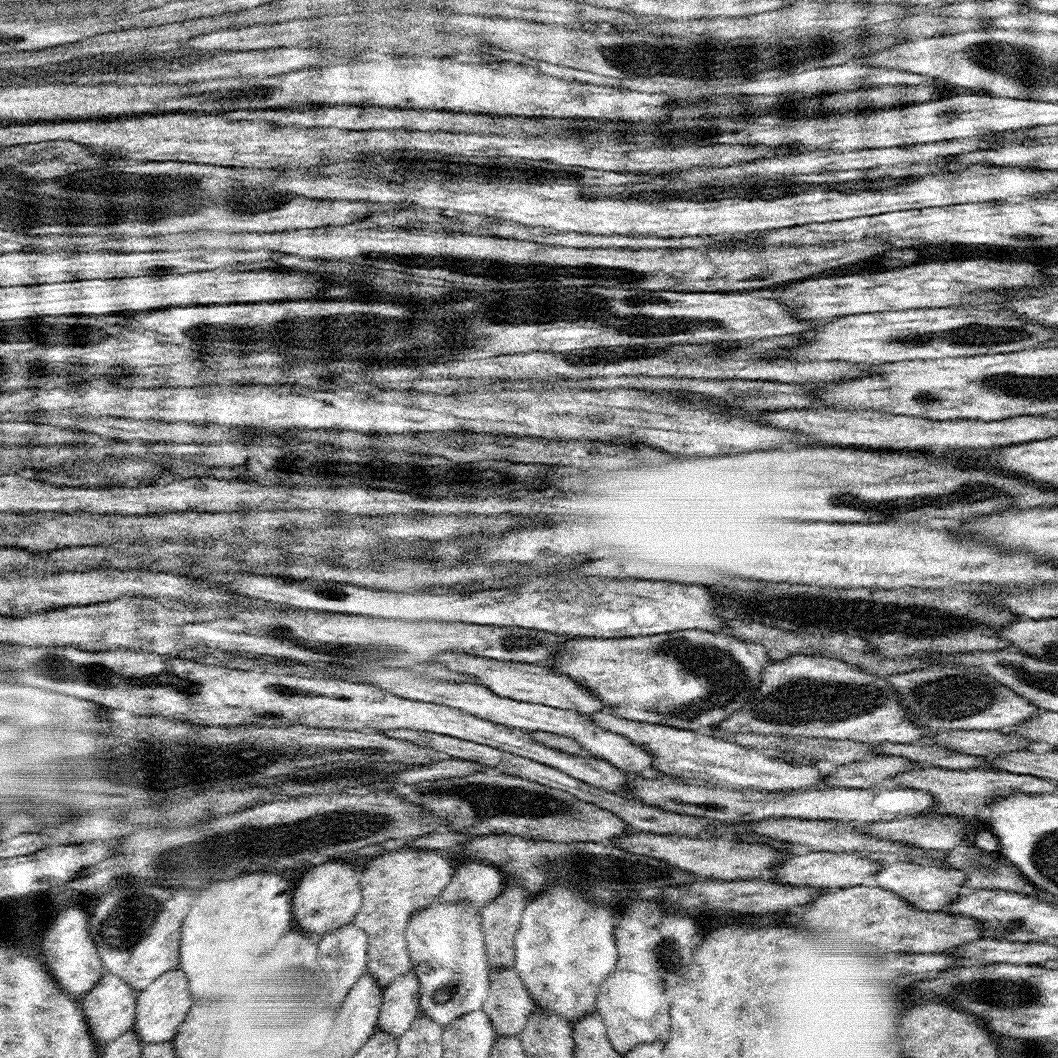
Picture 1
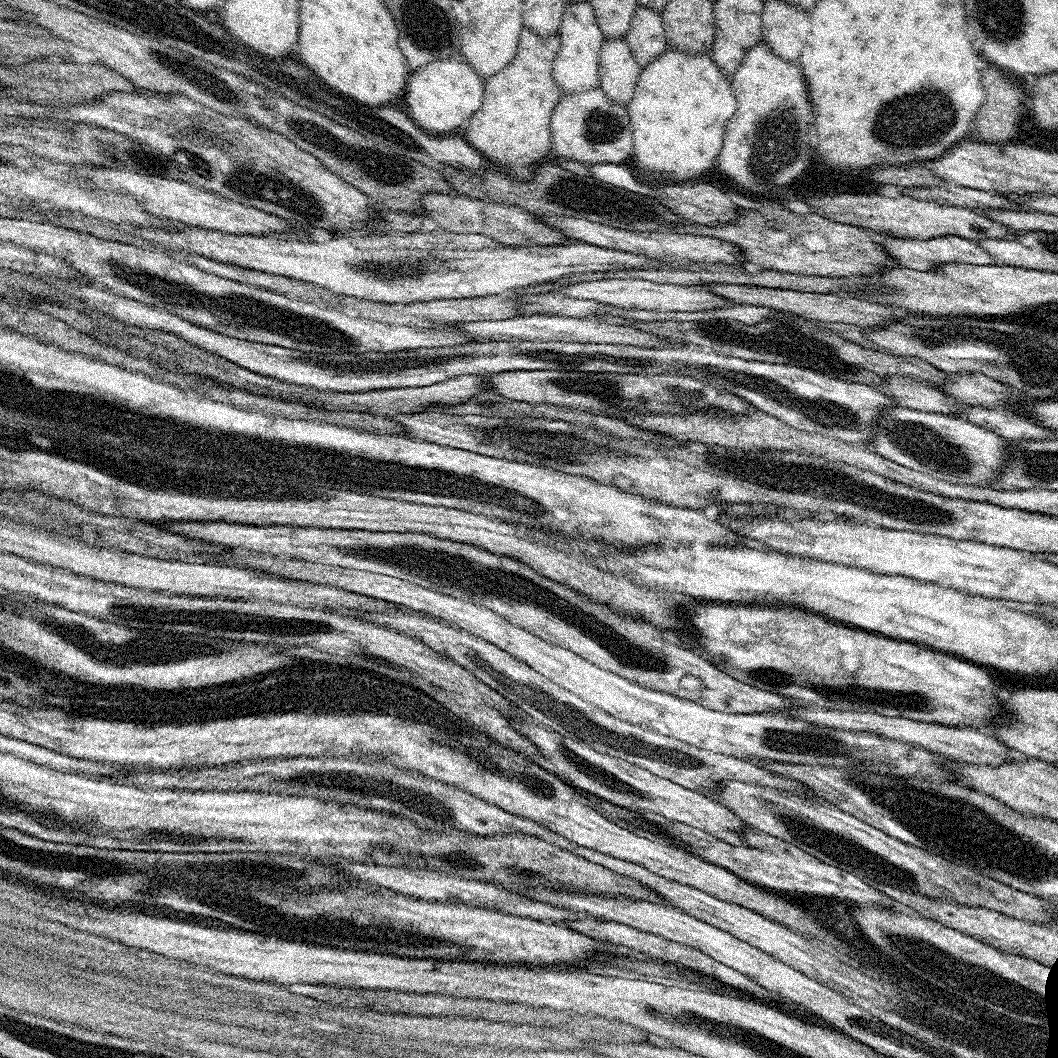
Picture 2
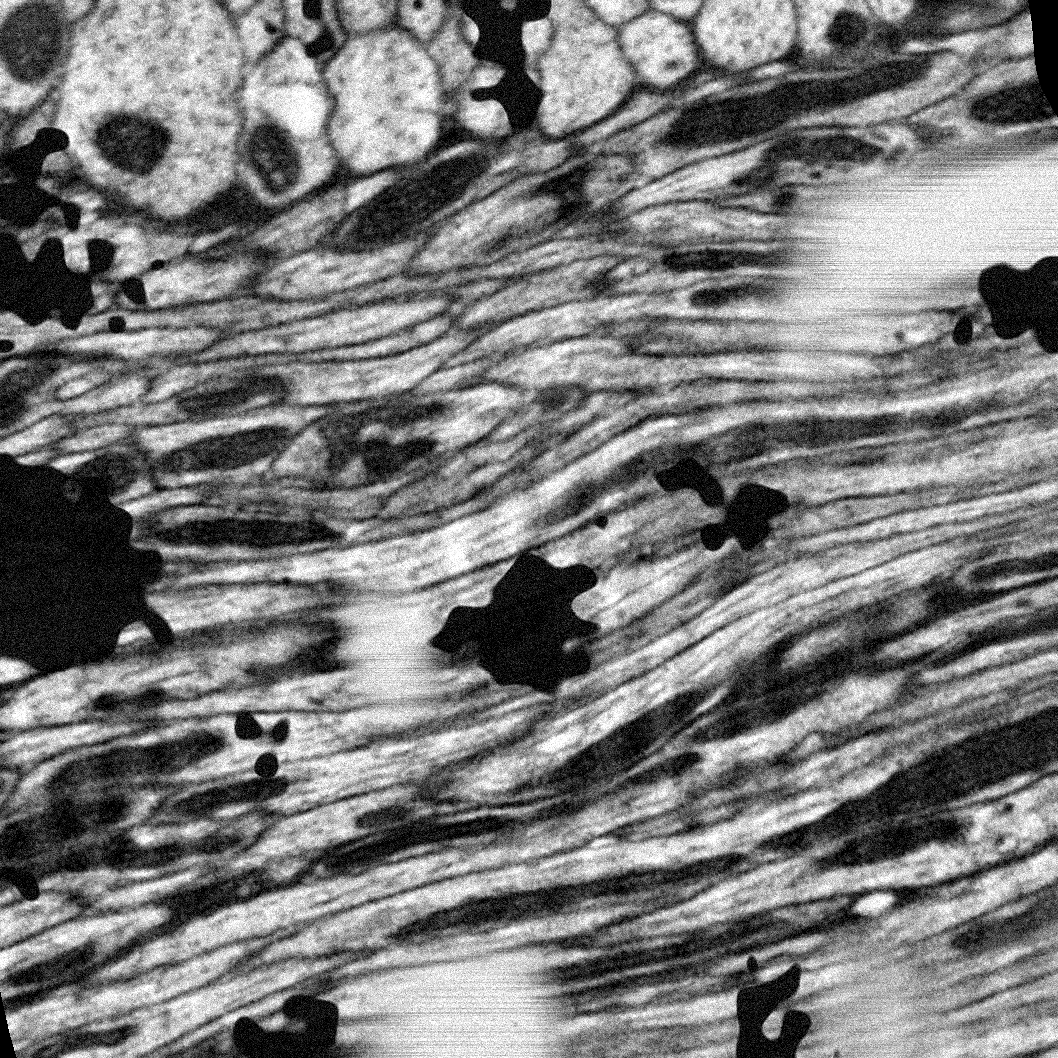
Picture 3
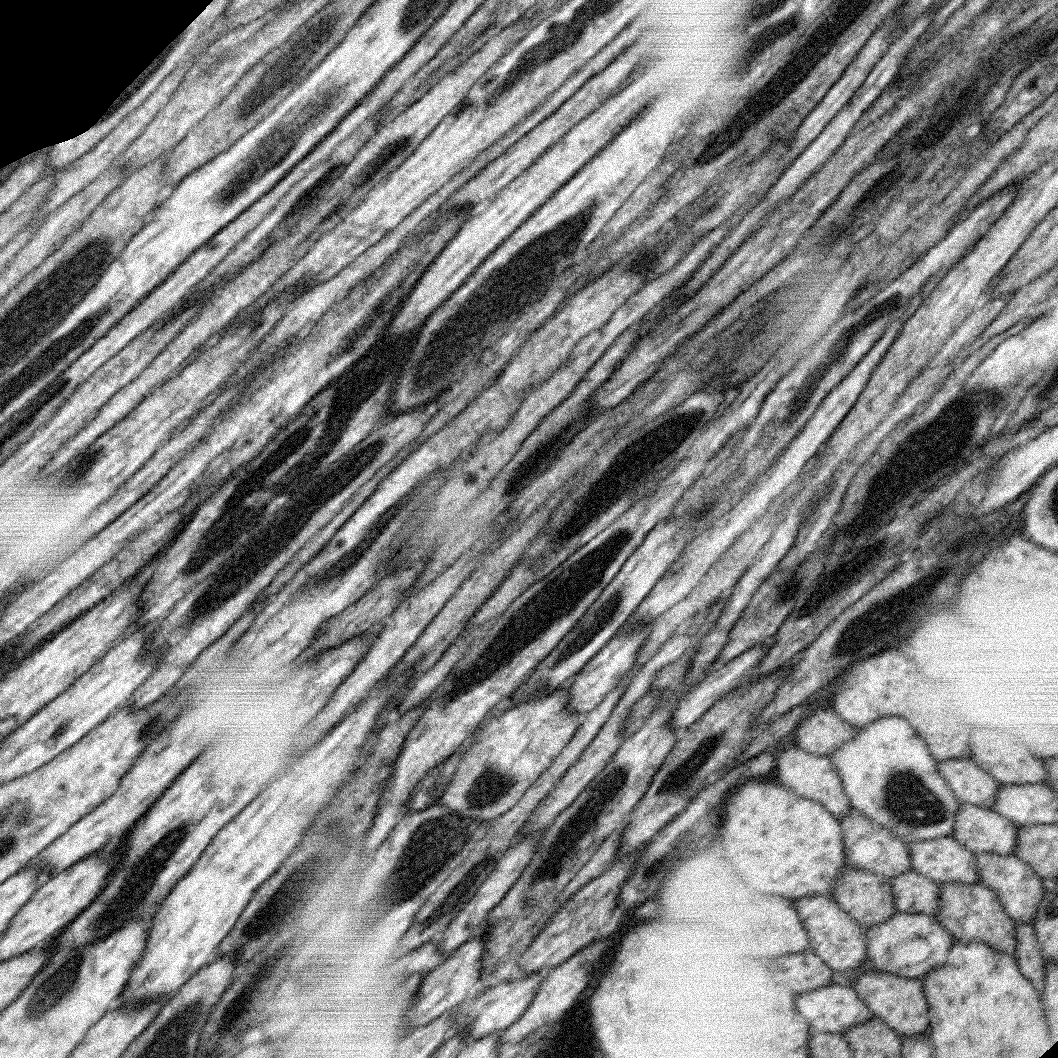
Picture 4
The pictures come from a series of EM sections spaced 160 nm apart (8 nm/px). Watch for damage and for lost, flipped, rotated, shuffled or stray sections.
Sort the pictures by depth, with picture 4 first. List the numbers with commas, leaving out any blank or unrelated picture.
4, 1, 3, 2

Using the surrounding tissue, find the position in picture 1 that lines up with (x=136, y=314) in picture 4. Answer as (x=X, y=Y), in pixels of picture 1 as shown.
(x=664, y=131)

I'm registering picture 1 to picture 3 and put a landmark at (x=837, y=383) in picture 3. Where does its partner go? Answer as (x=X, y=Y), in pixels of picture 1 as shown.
(x=207, y=582)

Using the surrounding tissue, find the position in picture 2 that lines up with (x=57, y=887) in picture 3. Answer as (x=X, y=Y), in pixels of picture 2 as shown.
(x=1023, y=921)

